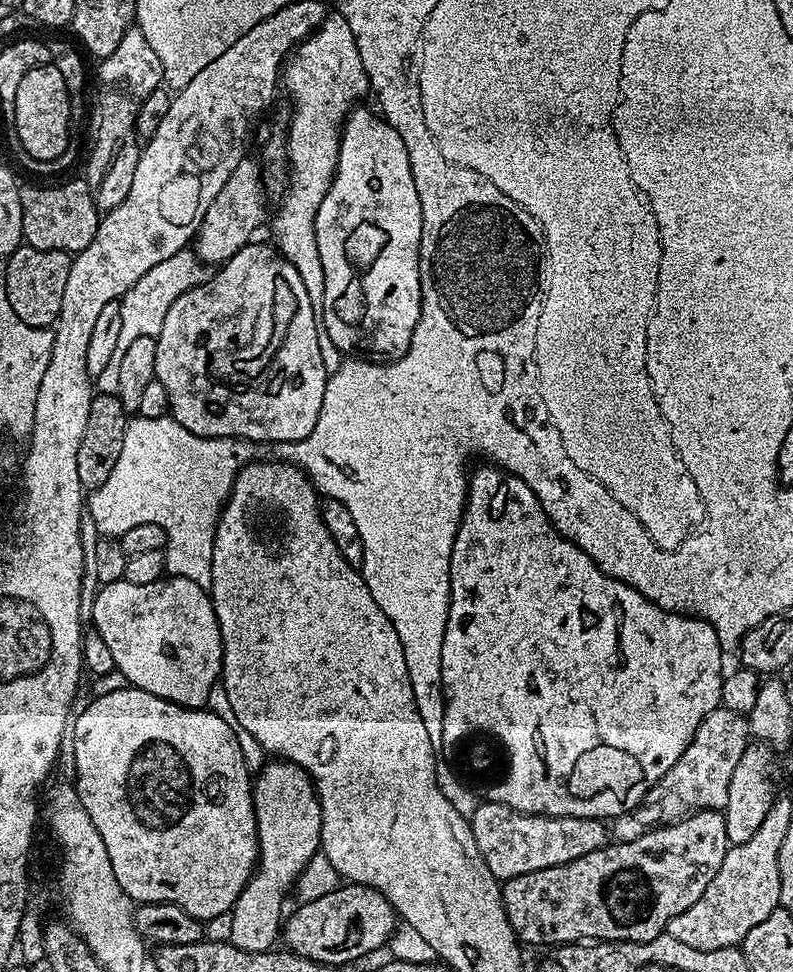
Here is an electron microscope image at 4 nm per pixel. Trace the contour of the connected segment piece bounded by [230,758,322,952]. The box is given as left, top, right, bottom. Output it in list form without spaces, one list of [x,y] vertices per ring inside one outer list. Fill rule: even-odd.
[[[279,758],[265,763],[255,773],[252,785],[252,805],[256,815],[256,837],[260,843],[258,867],[248,879],[248,884],[240,891],[240,896],[232,905],[232,936],[230,943],[247,952],[267,952],[273,947],[275,940],[282,936],[282,921],[285,919],[284,895],[293,891],[301,872],[310,862],[313,855],[320,852],[320,831],[322,830],[322,810],[320,800],[316,797],[316,786],[306,770],[296,764]]]

